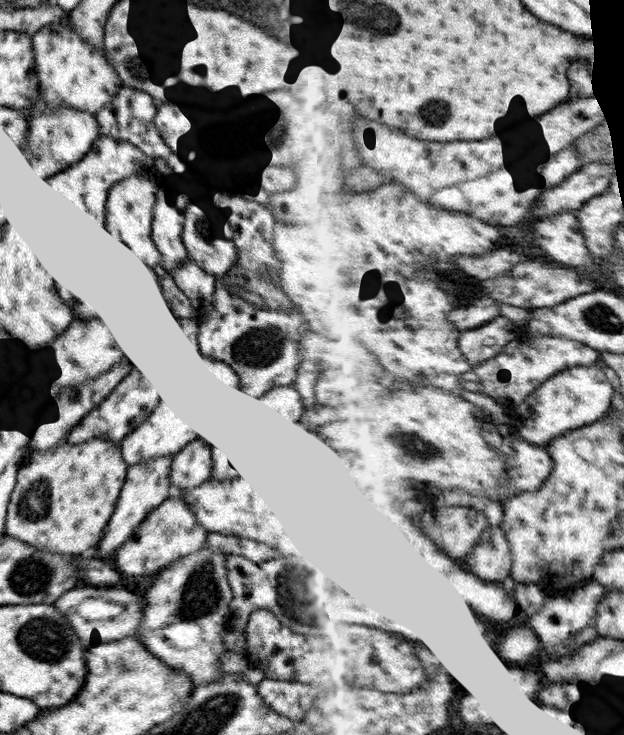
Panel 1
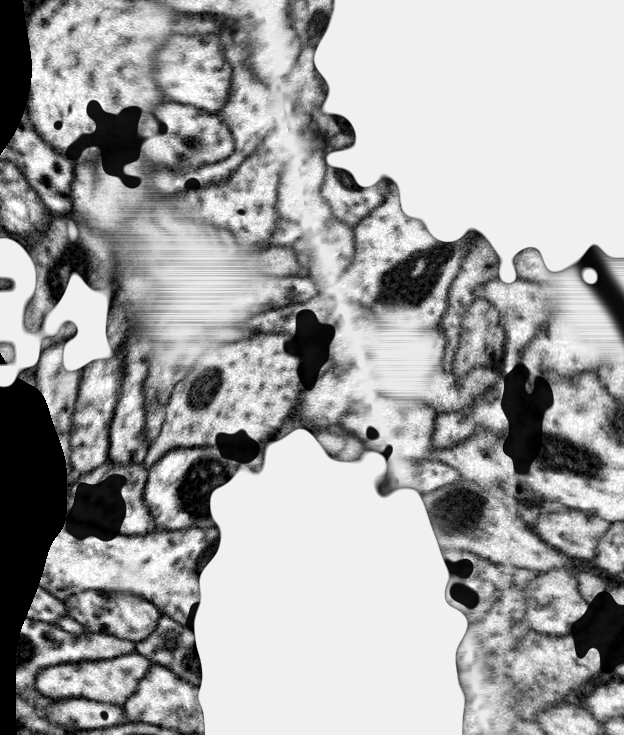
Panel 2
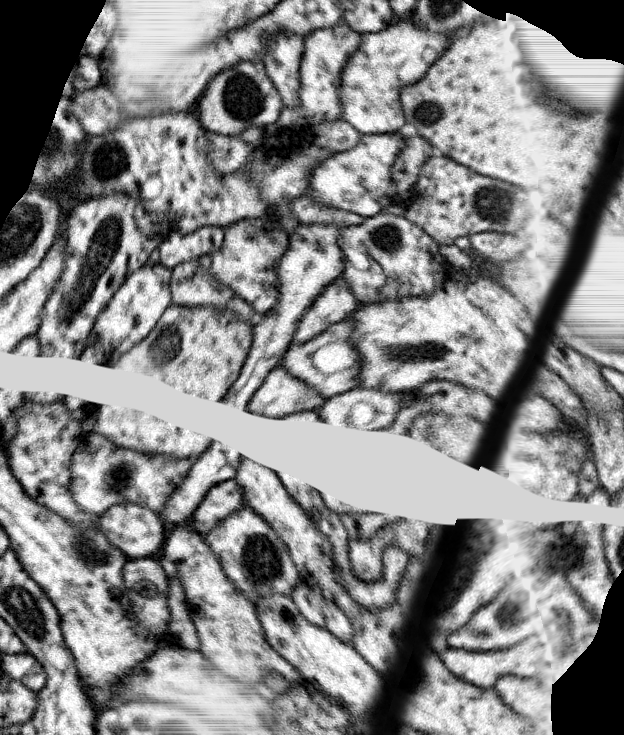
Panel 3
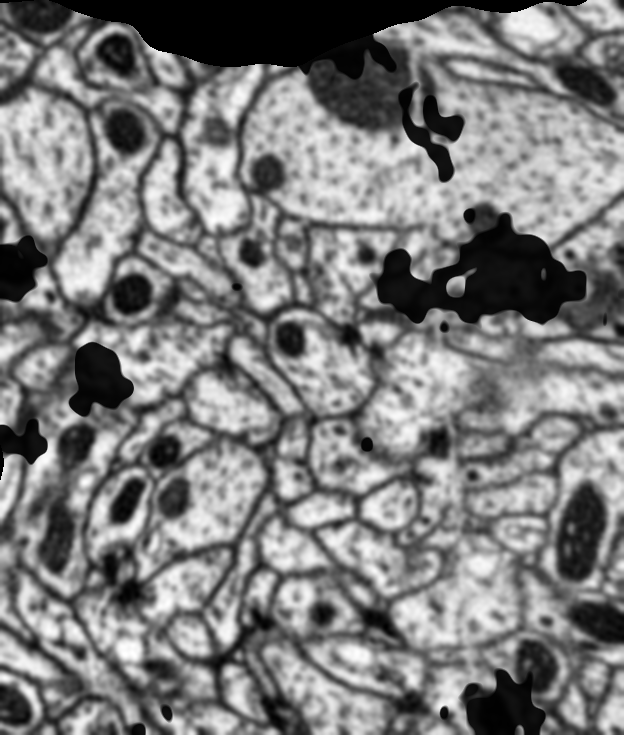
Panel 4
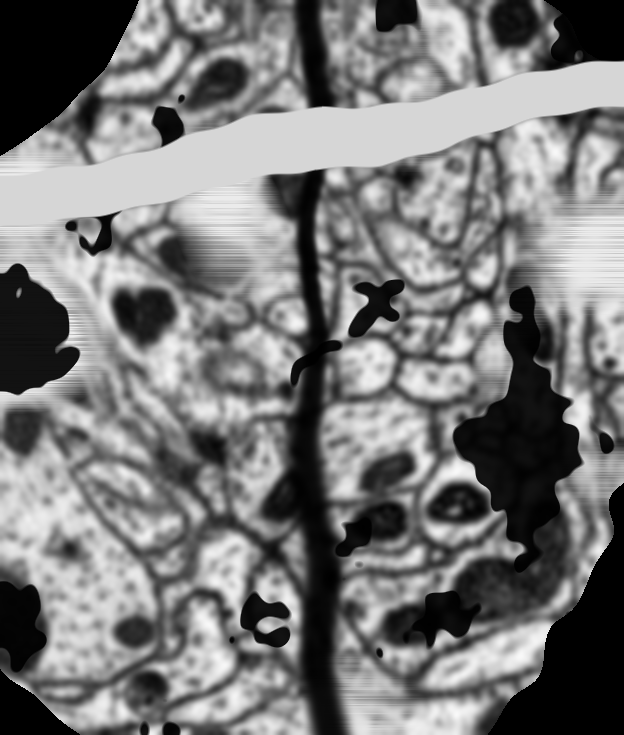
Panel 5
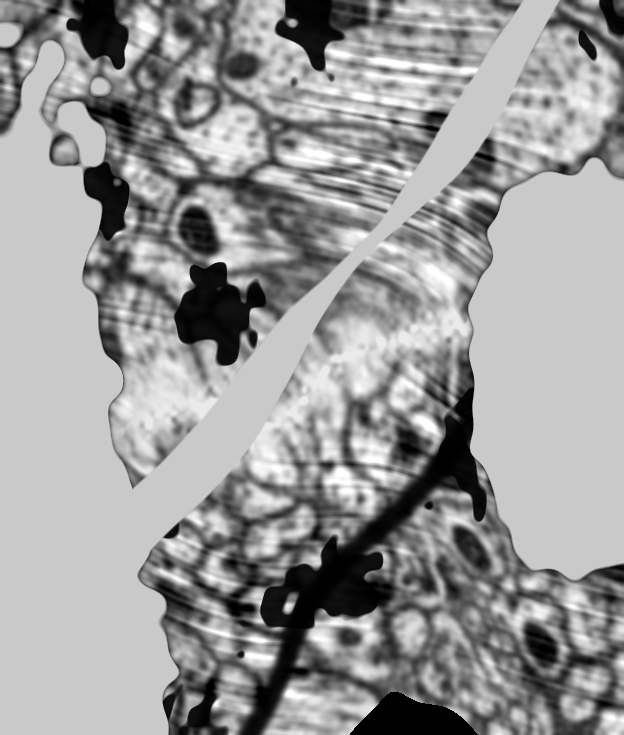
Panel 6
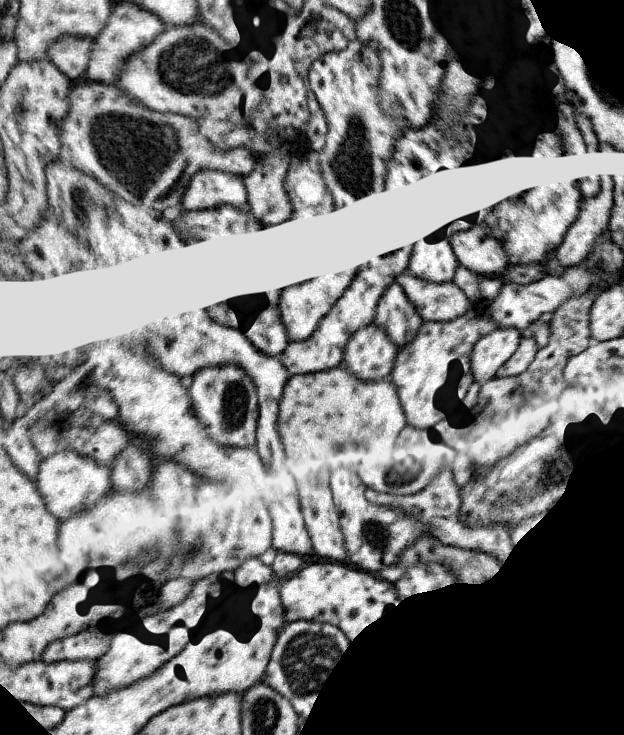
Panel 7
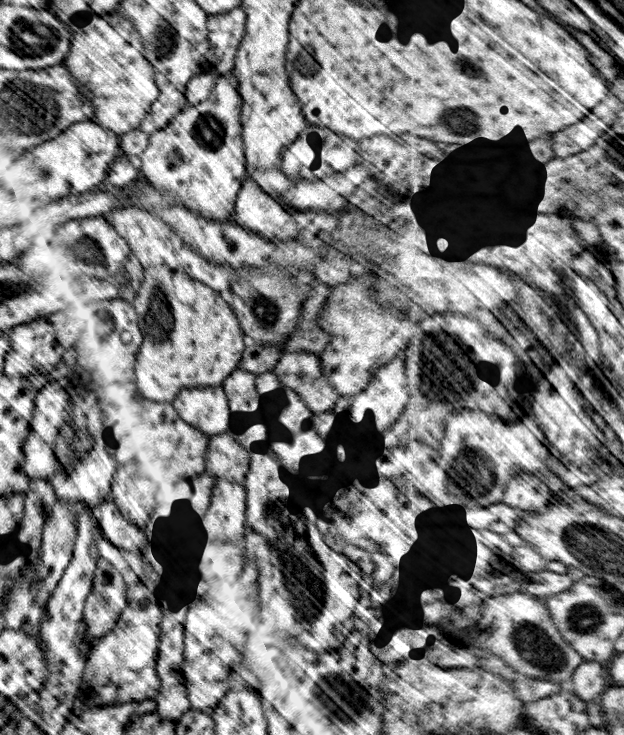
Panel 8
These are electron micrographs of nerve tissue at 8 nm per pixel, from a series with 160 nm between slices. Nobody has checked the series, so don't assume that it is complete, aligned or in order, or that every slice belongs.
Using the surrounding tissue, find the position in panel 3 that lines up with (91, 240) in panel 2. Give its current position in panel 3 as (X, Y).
(127, 148)

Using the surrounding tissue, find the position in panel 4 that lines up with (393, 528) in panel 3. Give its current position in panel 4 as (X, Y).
(426, 527)

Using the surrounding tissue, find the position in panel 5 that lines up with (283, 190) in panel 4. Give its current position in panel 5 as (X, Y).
(148, 612)

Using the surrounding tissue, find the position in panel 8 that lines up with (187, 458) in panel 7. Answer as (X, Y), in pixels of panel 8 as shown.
(259, 232)

